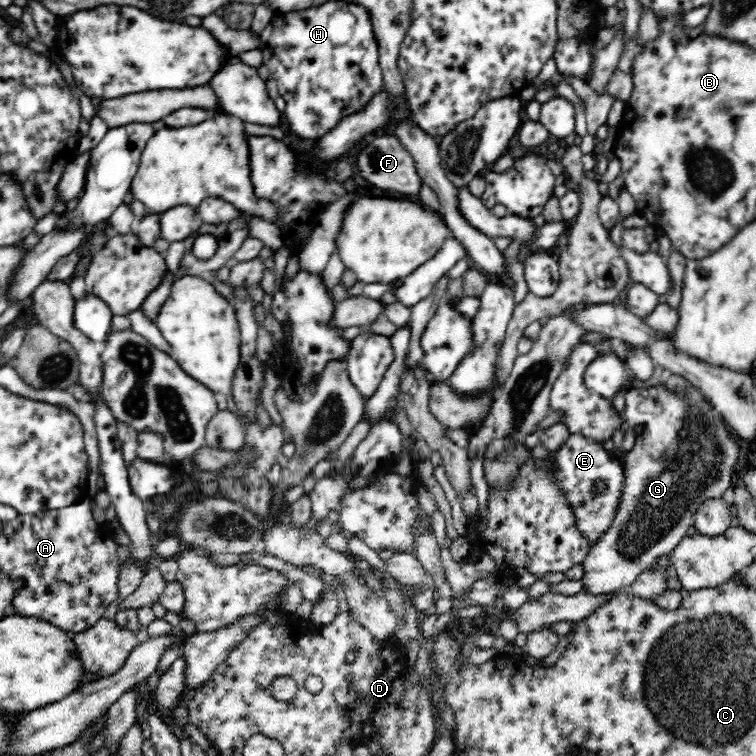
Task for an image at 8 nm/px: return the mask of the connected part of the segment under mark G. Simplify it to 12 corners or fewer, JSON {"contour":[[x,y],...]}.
{"contour":[[693,385],[630,388],[626,486],[583,589],[628,589],[722,499],[737,437]]}

